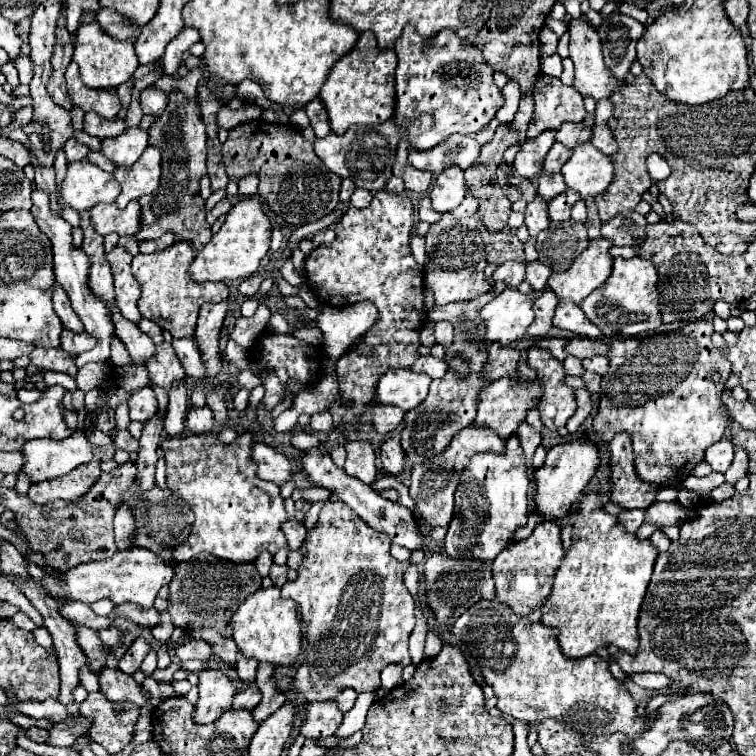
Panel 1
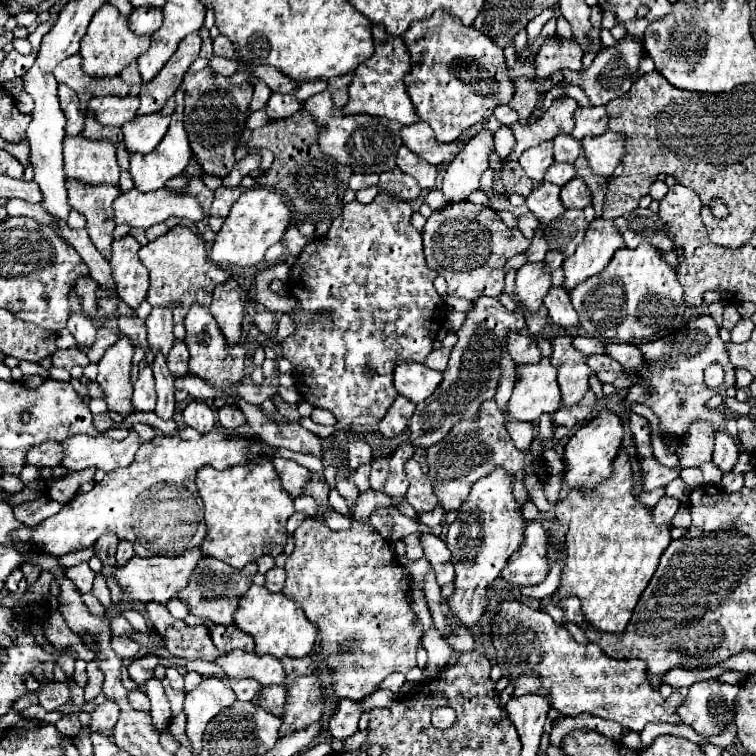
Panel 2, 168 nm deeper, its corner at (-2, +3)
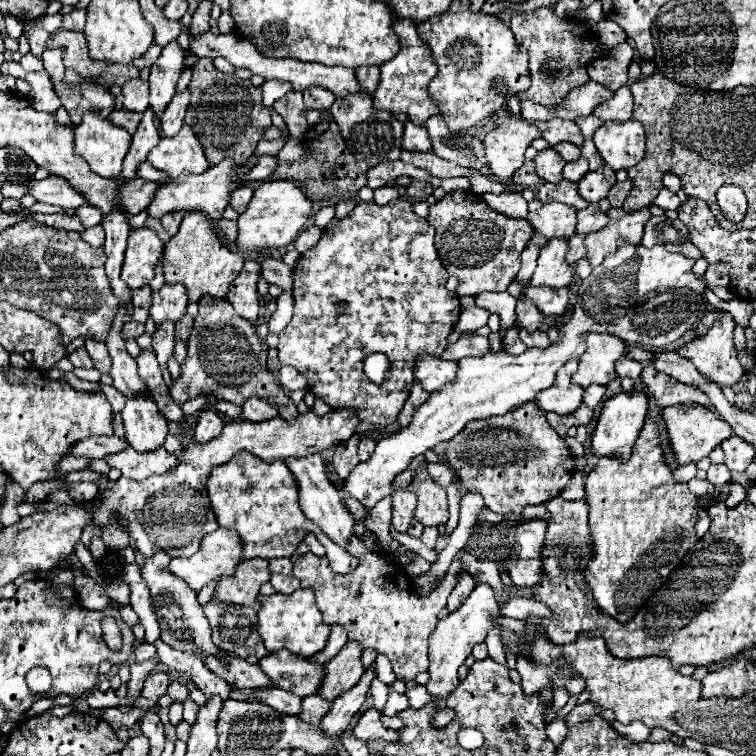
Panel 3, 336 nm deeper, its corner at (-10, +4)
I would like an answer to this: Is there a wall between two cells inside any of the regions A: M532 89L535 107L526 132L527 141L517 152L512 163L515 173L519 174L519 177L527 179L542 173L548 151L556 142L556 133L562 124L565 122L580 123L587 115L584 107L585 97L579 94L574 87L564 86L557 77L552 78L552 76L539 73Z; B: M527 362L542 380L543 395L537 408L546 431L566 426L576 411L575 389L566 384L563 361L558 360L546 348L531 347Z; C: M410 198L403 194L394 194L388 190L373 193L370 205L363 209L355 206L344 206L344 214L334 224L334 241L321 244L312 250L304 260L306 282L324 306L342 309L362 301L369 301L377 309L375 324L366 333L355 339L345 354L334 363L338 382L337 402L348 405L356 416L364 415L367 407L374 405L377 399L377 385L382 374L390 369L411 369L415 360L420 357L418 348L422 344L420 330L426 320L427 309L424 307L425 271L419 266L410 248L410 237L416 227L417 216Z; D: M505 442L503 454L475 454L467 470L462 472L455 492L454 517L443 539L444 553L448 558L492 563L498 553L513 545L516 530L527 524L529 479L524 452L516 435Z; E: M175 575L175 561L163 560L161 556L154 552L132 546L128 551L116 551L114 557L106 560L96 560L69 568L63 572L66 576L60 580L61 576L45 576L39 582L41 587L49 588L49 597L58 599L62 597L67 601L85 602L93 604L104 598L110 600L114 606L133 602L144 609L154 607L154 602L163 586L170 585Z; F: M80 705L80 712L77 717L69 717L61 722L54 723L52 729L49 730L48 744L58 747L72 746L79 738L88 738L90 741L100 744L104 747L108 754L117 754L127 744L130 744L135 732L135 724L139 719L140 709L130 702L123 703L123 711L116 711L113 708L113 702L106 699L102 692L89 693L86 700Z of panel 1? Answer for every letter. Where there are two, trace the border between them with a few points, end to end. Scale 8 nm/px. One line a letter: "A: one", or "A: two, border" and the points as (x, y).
A: two, border (556, 131), (548, 129), (533, 139), (527, 139)
B: one
C: one
D: one
E: one
F: two, border (80, 715), (87, 716), (92, 720), (87, 736)

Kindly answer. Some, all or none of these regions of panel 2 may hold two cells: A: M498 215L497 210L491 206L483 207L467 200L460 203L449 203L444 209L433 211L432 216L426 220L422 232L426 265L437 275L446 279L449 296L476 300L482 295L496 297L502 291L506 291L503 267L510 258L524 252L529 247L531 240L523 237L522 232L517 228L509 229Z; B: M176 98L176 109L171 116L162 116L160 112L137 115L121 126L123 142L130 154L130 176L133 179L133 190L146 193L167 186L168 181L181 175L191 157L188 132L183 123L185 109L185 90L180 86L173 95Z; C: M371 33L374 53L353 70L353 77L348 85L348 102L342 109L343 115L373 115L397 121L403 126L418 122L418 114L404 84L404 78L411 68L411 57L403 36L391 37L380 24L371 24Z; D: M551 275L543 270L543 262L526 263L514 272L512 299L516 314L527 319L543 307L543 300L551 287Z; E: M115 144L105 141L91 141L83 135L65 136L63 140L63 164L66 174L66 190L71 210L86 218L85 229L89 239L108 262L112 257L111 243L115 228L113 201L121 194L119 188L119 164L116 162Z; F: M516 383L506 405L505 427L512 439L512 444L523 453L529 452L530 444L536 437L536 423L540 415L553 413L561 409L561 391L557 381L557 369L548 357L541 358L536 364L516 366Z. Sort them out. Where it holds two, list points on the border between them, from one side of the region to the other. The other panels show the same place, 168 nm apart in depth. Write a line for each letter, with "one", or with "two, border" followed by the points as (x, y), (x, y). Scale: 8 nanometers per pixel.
A: one
B: two, border (171, 116), (167, 129), (153, 149), (143, 154), (130, 154)
C: one
D: one
E: two, border (67, 178), (79, 179), (89, 185), (110, 184), (118, 188)
F: two, border (505, 418), (520, 420), (535, 423)

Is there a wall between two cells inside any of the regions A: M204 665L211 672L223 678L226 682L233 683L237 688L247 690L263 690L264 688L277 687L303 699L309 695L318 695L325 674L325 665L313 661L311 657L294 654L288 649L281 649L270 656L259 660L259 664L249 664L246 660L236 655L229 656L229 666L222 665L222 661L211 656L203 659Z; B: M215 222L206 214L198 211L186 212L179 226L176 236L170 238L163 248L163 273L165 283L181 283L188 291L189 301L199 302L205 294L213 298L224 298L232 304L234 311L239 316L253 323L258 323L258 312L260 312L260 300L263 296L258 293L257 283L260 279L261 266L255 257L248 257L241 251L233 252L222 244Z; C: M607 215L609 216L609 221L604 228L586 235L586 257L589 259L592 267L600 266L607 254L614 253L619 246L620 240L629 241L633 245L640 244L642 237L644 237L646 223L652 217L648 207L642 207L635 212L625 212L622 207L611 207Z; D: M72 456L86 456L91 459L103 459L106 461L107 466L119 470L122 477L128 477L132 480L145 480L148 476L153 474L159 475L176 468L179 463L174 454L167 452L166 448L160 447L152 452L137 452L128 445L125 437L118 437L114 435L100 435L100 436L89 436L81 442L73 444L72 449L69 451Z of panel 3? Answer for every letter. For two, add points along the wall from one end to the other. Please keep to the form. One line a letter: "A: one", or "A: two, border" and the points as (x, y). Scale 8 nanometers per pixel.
A: two, border (259, 664), (259, 667), (276, 686)
B: two, border (248, 257), (229, 285), (225, 295), (226, 298)
C: one
D: two, border (128, 446), (117, 453), (112, 453), (102, 458)

